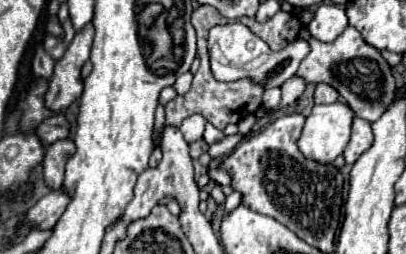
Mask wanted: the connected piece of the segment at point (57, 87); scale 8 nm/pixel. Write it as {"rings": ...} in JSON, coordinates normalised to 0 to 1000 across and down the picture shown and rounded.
{"rings":[[[214,98],[204,122],[185,138],[160,217],[140,240],[131,311],[121,319],[116,366],[106,374],[111,421],[121,437],[150,445],[200,382],[204,366],[200,264],[219,232],[224,169],[229,169],[229,98]]]}

